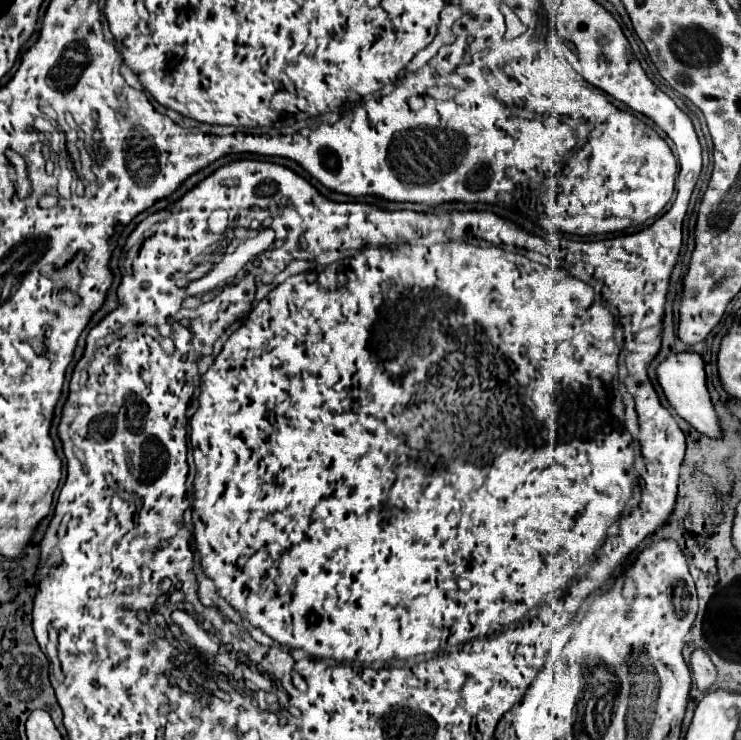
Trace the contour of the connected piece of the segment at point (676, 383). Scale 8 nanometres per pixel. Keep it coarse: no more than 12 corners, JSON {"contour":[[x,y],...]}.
{"contour":[[700,354],[664,358],[658,384],[698,432],[722,434]]}

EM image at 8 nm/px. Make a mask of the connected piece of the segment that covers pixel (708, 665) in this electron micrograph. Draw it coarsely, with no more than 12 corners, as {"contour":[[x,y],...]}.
{"contour":[[702,650],[690,658],[692,682],[700,692],[716,680],[716,668]]}

